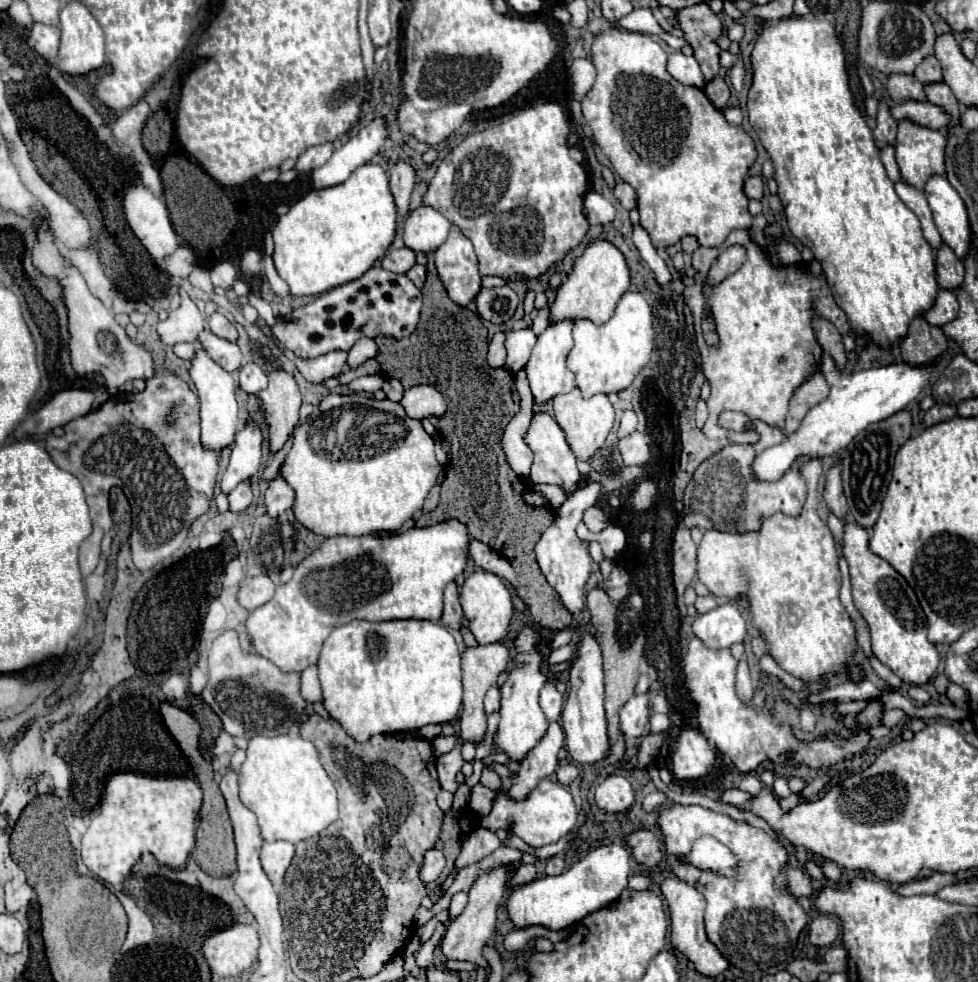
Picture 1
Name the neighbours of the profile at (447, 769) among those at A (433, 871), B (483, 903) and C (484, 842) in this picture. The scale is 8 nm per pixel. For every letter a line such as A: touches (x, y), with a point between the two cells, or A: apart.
A: apart
B: apart
C: apart

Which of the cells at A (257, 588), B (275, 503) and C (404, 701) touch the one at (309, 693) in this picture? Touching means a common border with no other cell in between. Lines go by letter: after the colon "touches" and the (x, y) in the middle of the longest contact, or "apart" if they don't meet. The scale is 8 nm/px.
A: apart
B: apart
C: touches (319, 682)

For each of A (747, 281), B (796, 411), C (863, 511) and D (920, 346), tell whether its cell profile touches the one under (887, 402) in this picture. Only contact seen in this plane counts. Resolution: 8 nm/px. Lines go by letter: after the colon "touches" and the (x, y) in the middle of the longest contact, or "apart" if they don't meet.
A: touches (820, 360)
B: touches (816, 403)
C: touches (867, 426)
D: touches (916, 365)

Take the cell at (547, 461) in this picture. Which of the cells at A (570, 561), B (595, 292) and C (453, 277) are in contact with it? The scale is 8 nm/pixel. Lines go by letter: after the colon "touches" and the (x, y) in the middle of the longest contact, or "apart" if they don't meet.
A: touches (574, 491)
B: apart
C: apart

